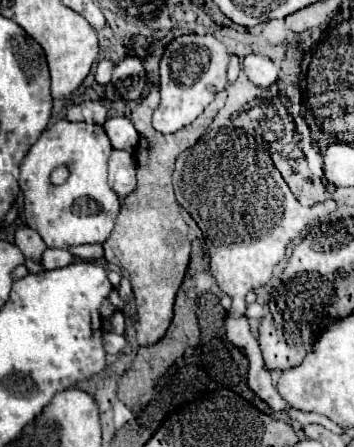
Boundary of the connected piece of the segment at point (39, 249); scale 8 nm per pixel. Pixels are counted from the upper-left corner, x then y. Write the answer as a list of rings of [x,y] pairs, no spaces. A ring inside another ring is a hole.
[[[20,227],[16,231],[16,245],[26,259],[32,259],[36,263],[42,261],[42,253],[46,251],[46,243],[42,243],[42,237],[30,227]]]

